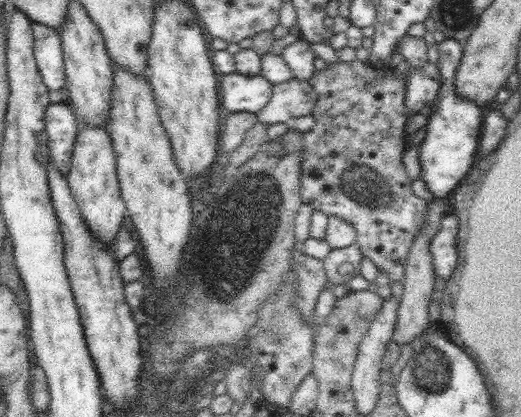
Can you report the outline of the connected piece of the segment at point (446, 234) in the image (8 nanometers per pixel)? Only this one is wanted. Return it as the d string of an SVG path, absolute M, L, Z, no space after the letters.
M456 213L444 215L440 228L431 239L430 251L437 278L448 280L458 263L457 232L459 217Z

